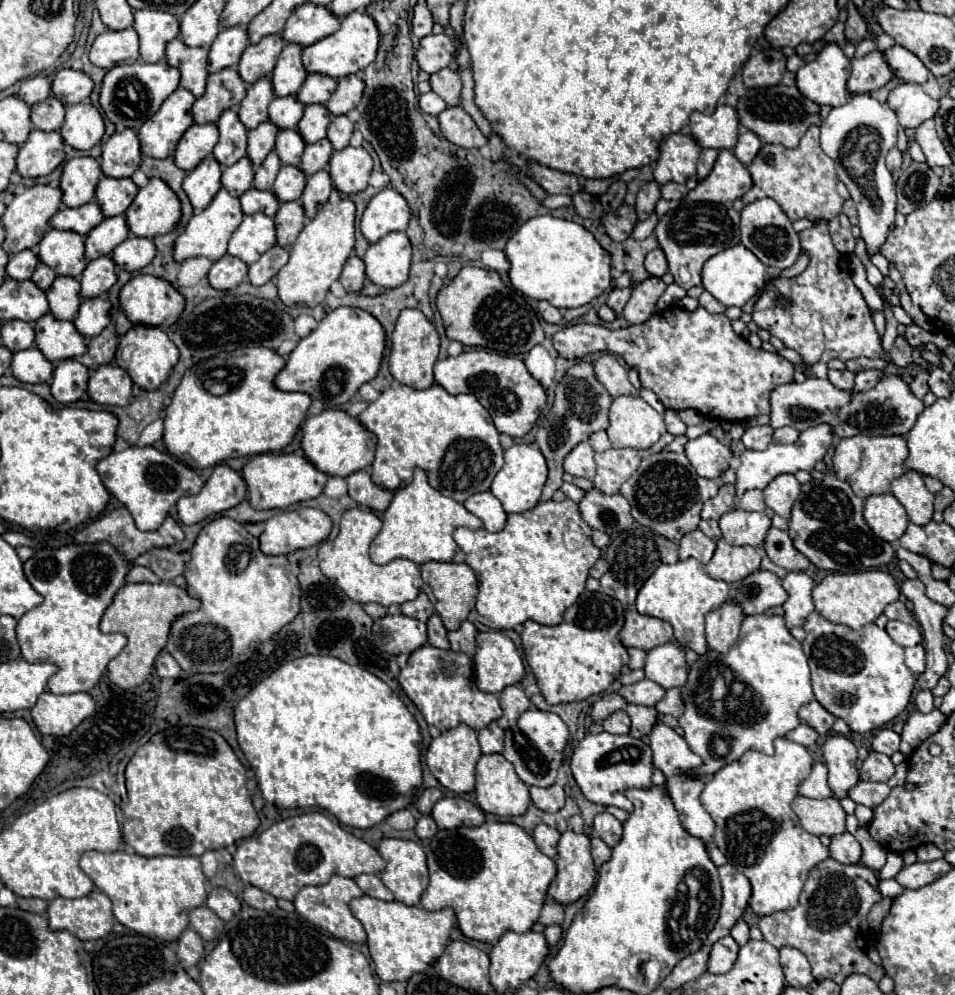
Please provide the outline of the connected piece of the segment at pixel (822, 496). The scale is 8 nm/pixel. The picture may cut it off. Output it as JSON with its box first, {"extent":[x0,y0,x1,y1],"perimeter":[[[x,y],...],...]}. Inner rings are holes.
{"extent":[789,473,895,573],"perimeter":[[[825,473],[821,481],[811,479],[801,485],[801,493],[789,519],[789,537],[795,549],[801,551],[815,567],[839,573],[857,573],[887,565],[895,555],[893,547],[875,537],[863,519],[863,499],[853,493],[847,481],[837,479],[835,473]]]}

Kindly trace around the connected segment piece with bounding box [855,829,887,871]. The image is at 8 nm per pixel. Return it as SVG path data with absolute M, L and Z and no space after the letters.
M859 829L859 831L855 833L855 839L857 839L857 841L861 843L861 847L863 847L861 863L867 865L867 867L871 867L871 869L875 869L875 871L879 871L879 869L885 865L887 851L885 851L877 841L871 839L871 835L869 835L867 829Z

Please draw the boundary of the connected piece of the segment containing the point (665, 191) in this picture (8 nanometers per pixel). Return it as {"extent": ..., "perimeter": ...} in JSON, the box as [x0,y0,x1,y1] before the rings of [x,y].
{"extent":[661,181,689,201],"perimeter":[[[671,181],[671,183],[661,185],[661,195],[663,195],[663,199],[679,201],[679,199],[685,199],[687,193],[689,193],[689,189],[687,189],[687,185],[683,185],[683,183],[673,183],[673,181]]]}

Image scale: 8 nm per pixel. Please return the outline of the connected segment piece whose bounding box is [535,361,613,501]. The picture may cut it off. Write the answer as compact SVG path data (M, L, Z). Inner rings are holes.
M581 361L563 375L563 379L559 381L559 385L555 389L555 403L553 403L549 415L541 421L537 437L535 437L535 445L545 455L547 465L549 465L549 479L543 489L541 501L549 501L551 495L563 485L563 459L571 453L571 449L575 445L579 445L581 441L587 441L591 437L591 433L607 429L611 401L613 401L611 395L595 379L591 363Z

